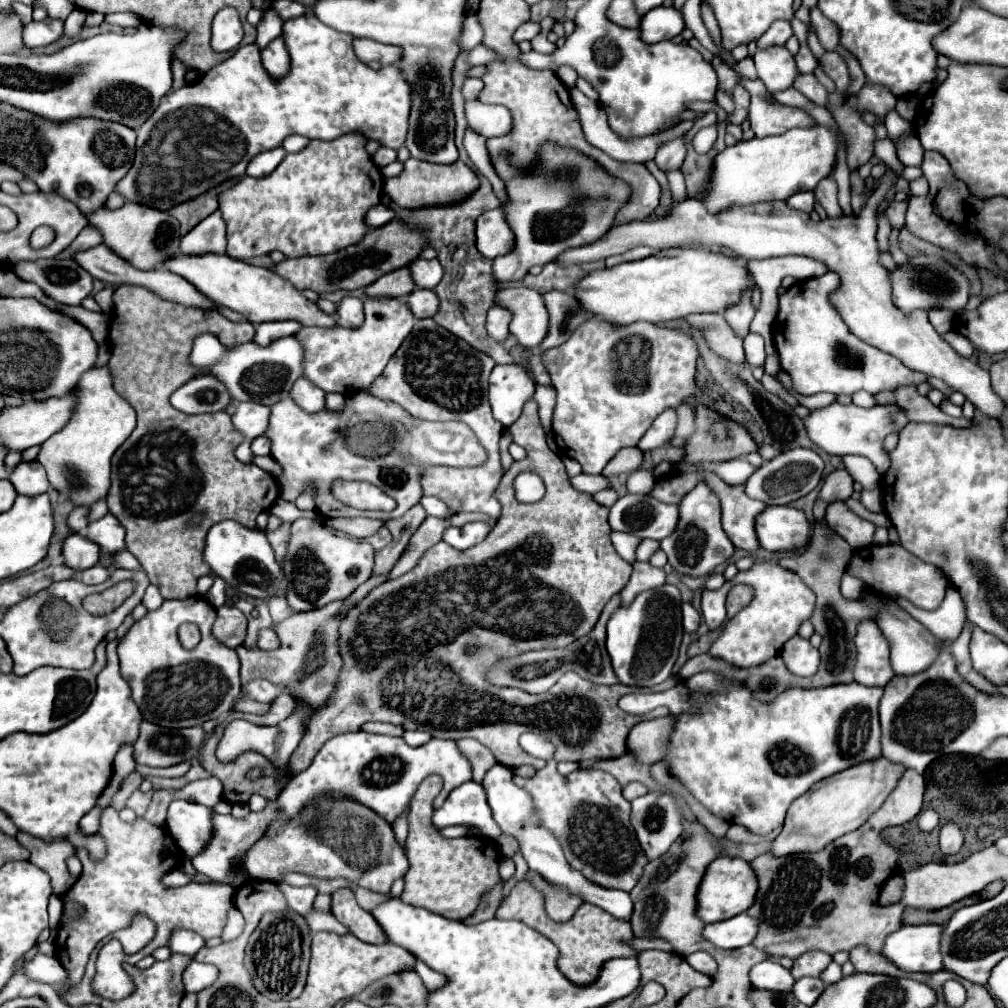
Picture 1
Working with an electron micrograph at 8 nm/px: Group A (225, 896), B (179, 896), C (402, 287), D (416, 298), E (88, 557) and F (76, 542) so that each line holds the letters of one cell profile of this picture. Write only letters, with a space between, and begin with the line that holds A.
A B
C
D
E F

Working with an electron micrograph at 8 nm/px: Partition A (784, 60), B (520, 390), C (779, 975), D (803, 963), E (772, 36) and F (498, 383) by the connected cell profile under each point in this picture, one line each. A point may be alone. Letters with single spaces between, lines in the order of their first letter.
A
B F
C
D
E

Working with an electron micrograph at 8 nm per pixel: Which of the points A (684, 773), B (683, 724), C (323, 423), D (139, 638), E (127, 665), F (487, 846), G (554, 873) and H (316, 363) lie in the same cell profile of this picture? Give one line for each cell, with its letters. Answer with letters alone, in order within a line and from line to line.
A B
C
D E
F
G
H

